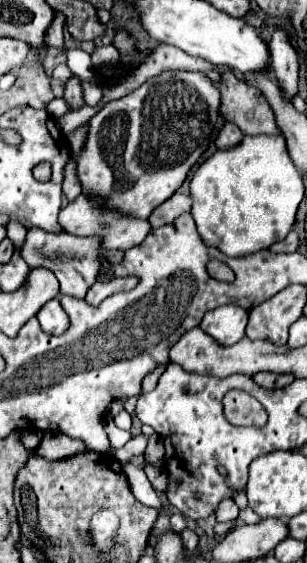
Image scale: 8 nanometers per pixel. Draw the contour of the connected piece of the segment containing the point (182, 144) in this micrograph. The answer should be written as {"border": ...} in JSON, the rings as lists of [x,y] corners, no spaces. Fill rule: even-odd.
{"border":[[[164,71],[164,73],[160,73],[158,77],[148,79],[142,87],[138,87],[138,89],[132,91],[132,93],[128,93],[126,97],[106,103],[106,105],[88,121],[86,143],[84,143],[84,147],[74,155],[74,161],[76,161],[76,179],[78,179],[80,185],[82,185],[82,193],[84,193],[88,199],[94,199],[98,209],[118,211],[118,213],[122,213],[122,215],[130,215],[130,217],[138,217],[138,219],[148,219],[148,215],[150,215],[160,203],[164,203],[166,199],[170,199],[170,197],[180,189],[180,185],[184,183],[190,167],[200,159],[200,155],[204,153],[208,141],[214,137],[216,121],[218,121],[218,117],[220,117],[220,115],[218,115],[218,105],[220,105],[220,93],[218,93],[218,89],[212,85],[212,81],[210,81],[204,73],[182,73],[182,71]]]}

